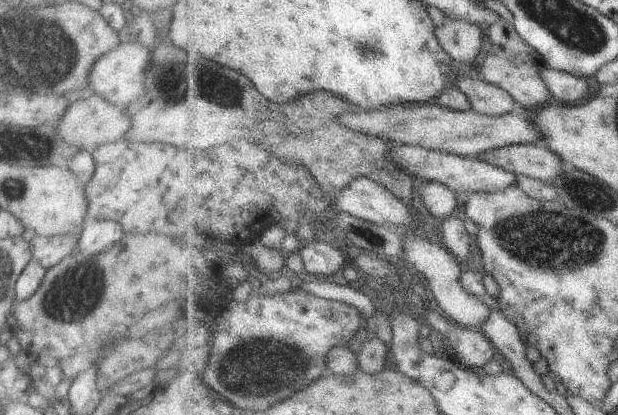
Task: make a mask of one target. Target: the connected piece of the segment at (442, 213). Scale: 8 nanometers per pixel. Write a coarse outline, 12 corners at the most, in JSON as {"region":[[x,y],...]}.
{"region":[[423,183],[425,211],[444,220],[460,209],[451,186]]}

